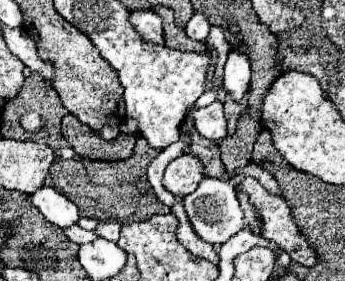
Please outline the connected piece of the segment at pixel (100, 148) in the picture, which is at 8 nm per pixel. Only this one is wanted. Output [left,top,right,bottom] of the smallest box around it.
[62,113,136,161]

